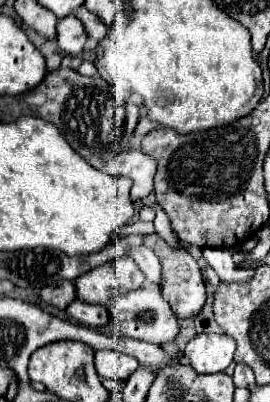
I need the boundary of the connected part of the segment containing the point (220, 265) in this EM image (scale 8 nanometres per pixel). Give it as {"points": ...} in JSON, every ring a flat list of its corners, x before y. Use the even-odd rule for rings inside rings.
{"points":[[204,249,203,257,206,262,216,271,221,281,244,283,250,277,254,277,254,265,246,269,236,269,232,259,231,249]]}

